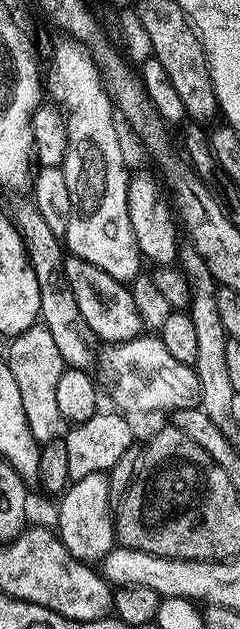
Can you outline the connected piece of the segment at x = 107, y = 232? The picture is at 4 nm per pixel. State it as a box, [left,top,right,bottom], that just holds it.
[46,39,142,283]

